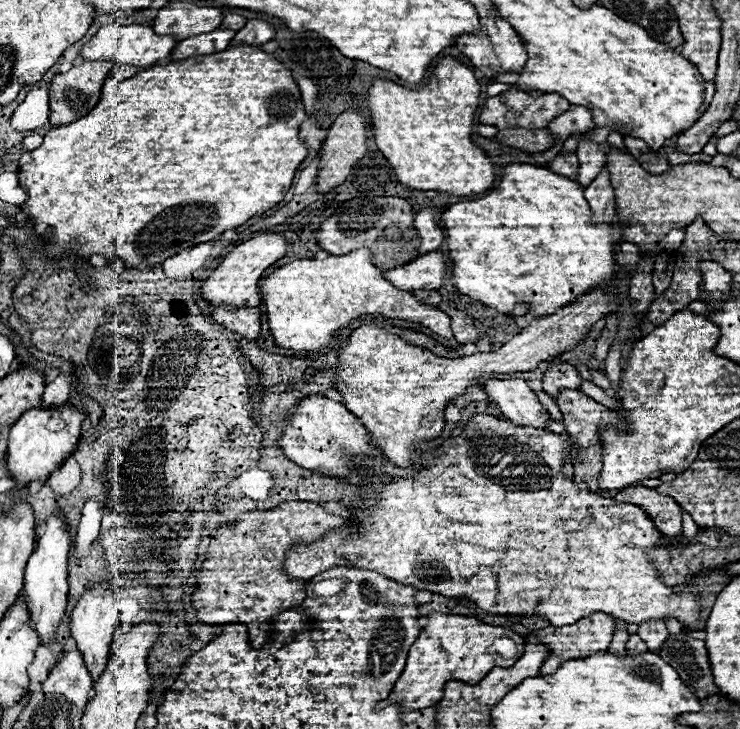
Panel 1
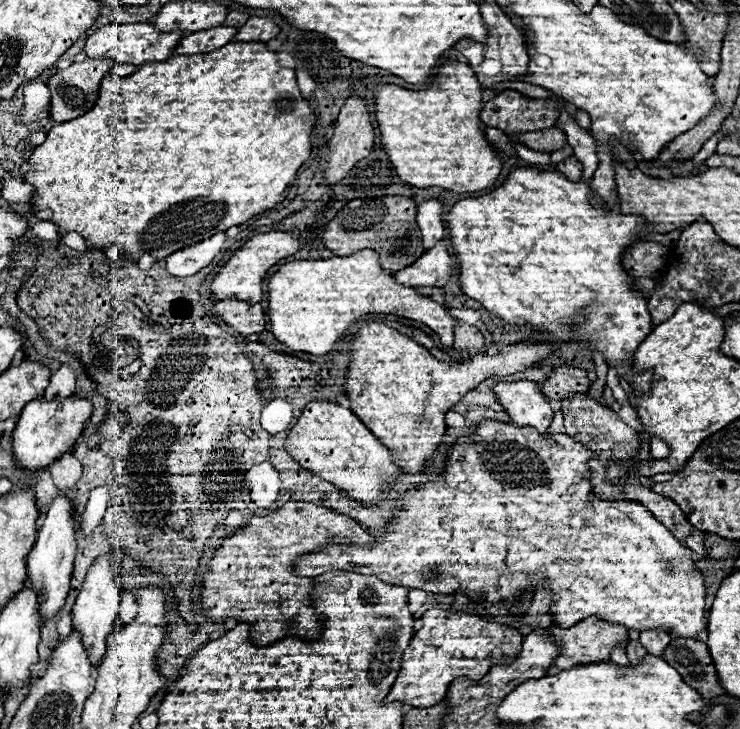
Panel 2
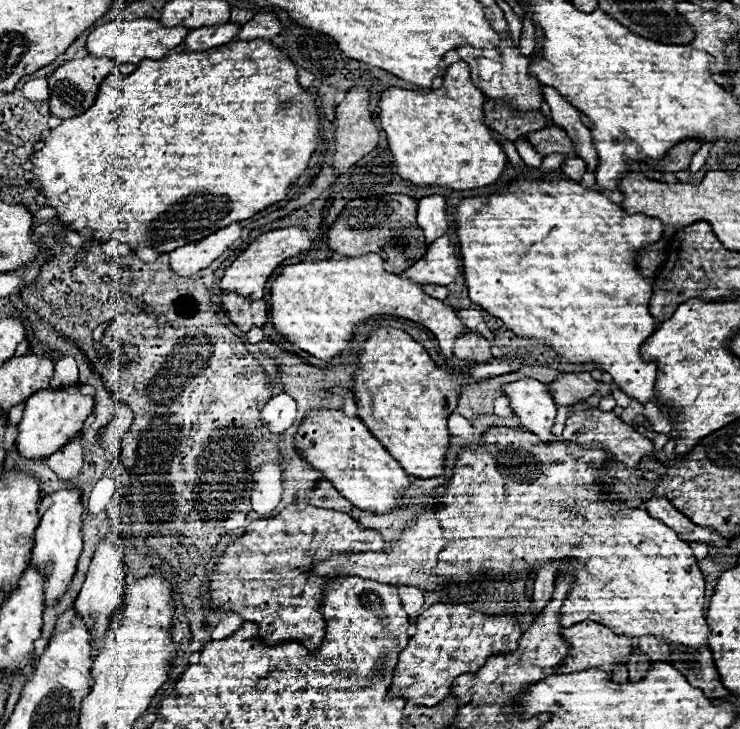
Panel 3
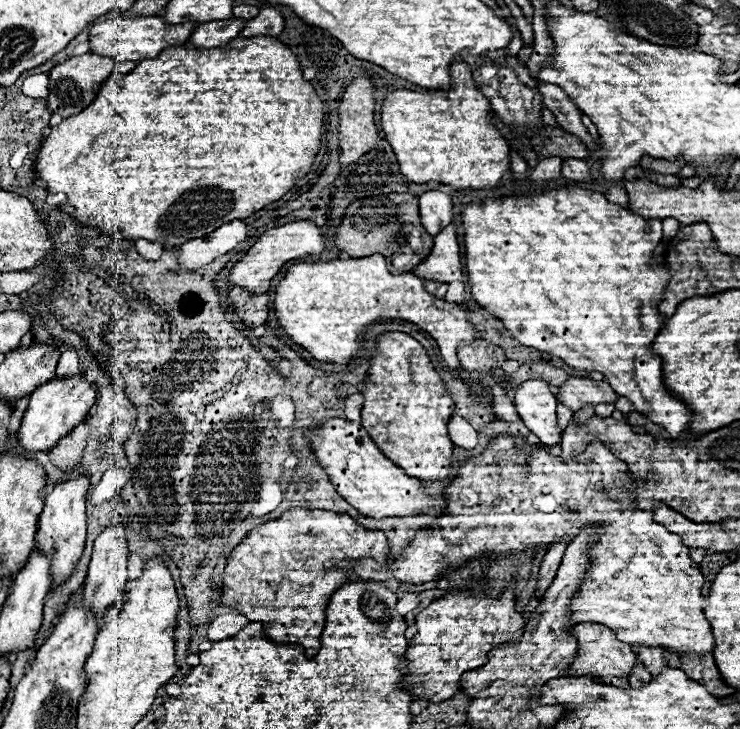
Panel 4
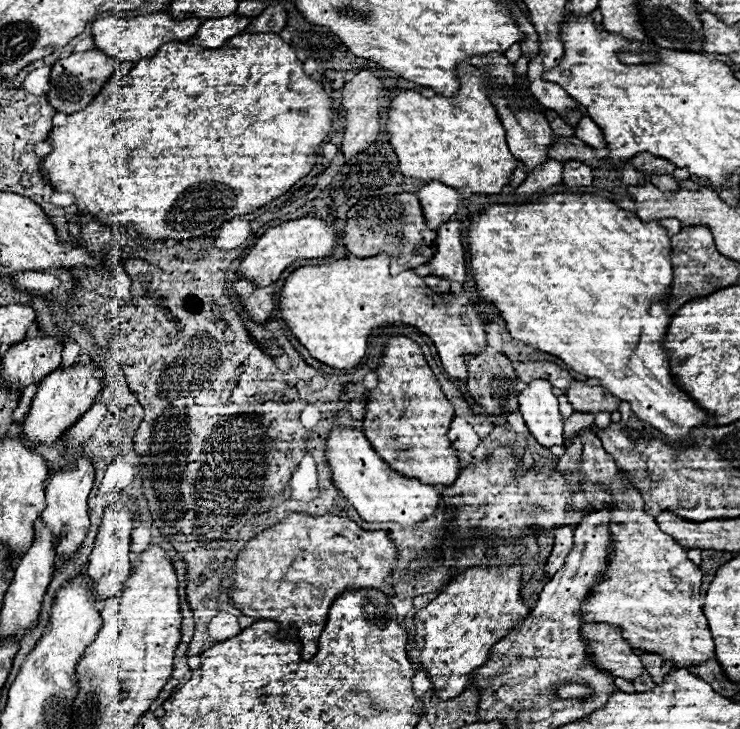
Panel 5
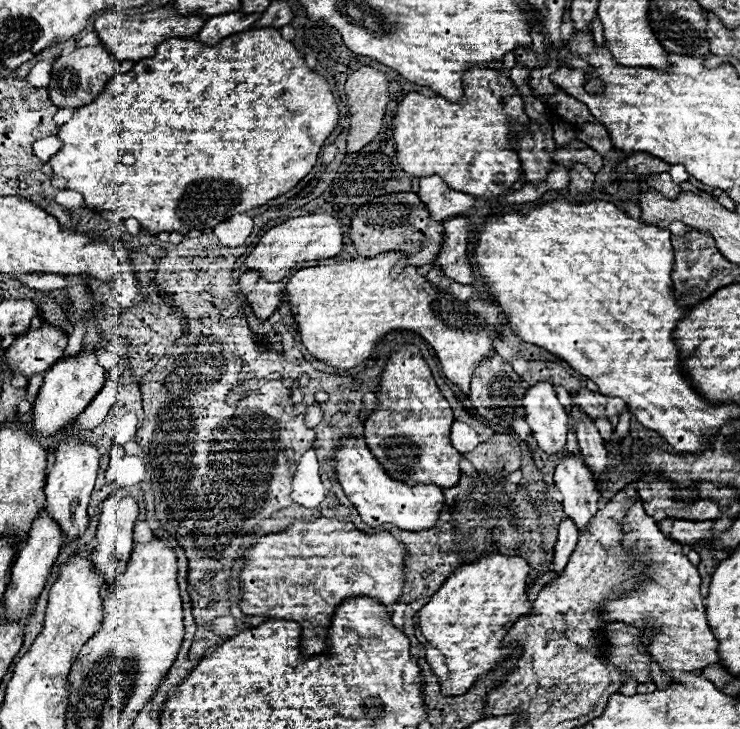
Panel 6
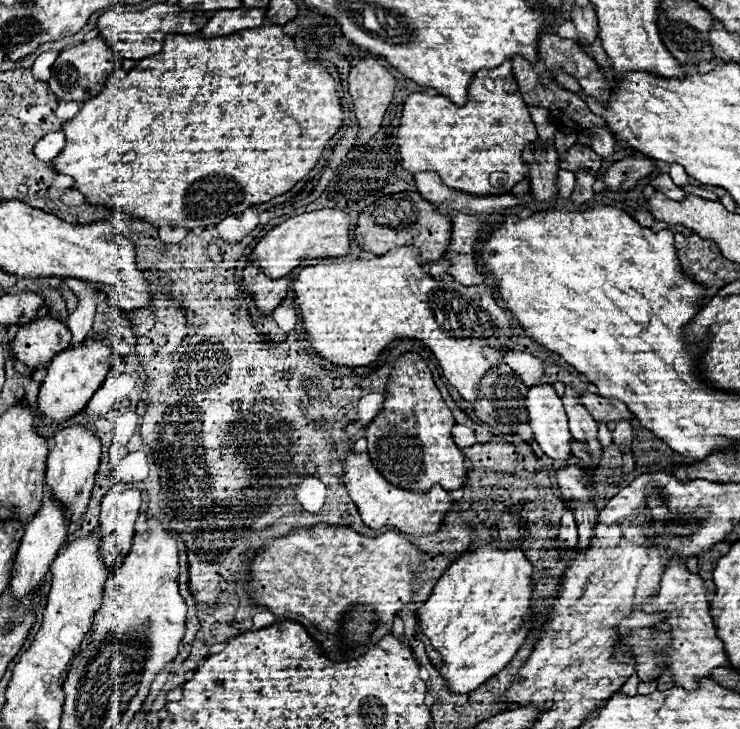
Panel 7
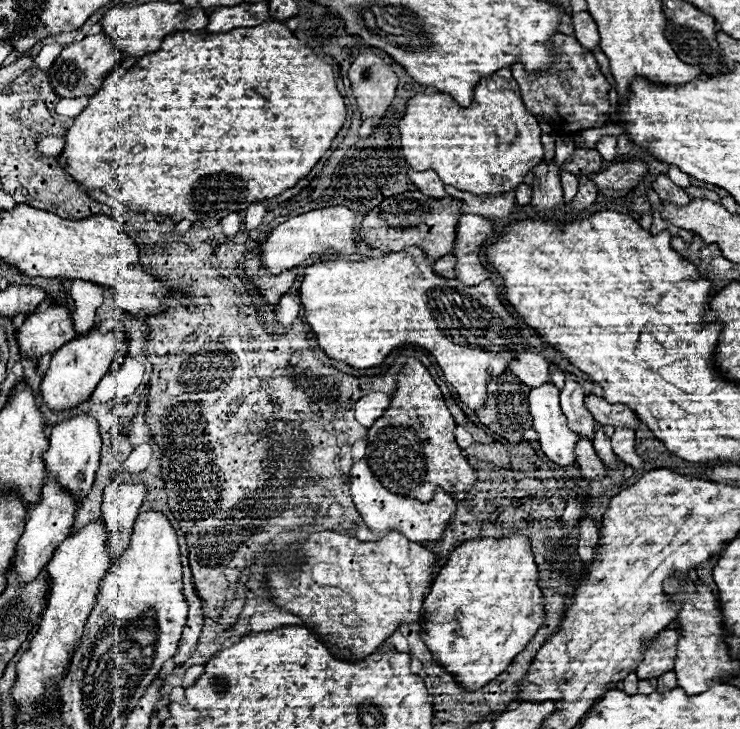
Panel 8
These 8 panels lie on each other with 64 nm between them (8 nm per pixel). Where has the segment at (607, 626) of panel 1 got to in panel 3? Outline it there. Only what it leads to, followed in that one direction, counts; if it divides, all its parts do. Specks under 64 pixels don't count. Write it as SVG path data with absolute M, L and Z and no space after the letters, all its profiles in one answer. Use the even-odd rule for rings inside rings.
M594 620L560 628L560 636L570 644L568 656L574 660L574 672L588 668L604 668L606 672L612 672L620 660L630 656L632 648L632 642L626 636L618 636Z

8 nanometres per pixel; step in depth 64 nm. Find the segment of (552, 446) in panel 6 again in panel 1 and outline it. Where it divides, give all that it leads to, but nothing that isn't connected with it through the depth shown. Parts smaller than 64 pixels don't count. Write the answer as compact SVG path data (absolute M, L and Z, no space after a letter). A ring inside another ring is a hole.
M490 378L484 382L484 392L496 410L512 424L544 428L548 412L542 408L534 390L522 378Z

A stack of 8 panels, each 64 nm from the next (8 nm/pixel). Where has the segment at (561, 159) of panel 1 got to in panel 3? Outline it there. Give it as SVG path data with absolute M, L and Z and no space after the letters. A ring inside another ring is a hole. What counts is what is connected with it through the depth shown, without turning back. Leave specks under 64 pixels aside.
M566 158L560 170L562 170L570 180L580 182L582 174L586 172L586 164L584 164L584 160L582 160L582 158Z

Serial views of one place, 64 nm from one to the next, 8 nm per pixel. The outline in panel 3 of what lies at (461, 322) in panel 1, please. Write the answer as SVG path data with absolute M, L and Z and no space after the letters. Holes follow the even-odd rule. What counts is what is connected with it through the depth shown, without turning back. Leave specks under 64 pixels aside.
M466 328L466 332L456 338L454 356L470 360L470 362L484 362L484 360L494 358L490 348L492 346L490 346L490 342L484 336L480 336L478 332Z

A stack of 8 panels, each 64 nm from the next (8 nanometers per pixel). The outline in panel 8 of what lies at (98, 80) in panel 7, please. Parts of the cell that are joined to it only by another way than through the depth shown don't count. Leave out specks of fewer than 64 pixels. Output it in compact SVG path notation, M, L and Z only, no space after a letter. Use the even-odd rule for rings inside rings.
M104 34L88 36L88 38L80 40L80 42L72 42L72 44L64 46L64 50L60 52L60 56L56 58L56 62L52 64L52 68L48 72L50 84L52 84L54 92L60 98L94 96L100 90L106 76L118 66L120 58L122 58L122 54L114 48L110 38L106 38Z

